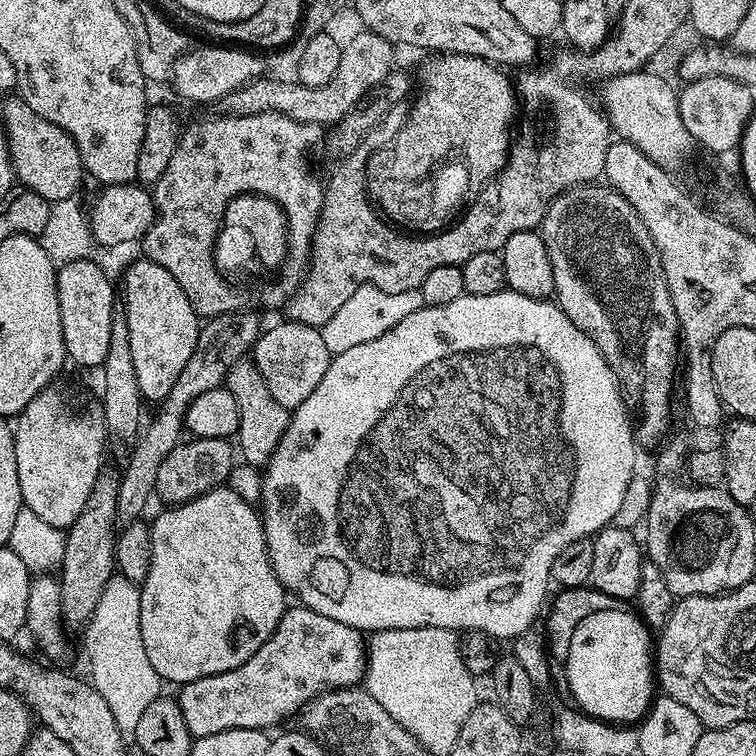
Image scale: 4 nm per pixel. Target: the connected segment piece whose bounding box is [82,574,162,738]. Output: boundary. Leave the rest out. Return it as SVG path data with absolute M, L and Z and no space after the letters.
M114 574L106 582L102 598L98 598L98 606L94 606L94 614L82 629L84 656L88 659L87 675L98 694L102 694L106 706L110 706L110 714L114 714L114 722L125 738L135 737L146 706L162 694L158 670L150 666L146 646L142 646L141 610L140 585Z

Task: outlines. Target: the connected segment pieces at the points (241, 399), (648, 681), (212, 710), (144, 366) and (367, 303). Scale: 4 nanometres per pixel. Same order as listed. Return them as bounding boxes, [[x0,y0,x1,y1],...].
[[226,359,289,469],[562,608,654,726],[179,607,368,737],[122,258,201,402],[320,284,425,354]]

